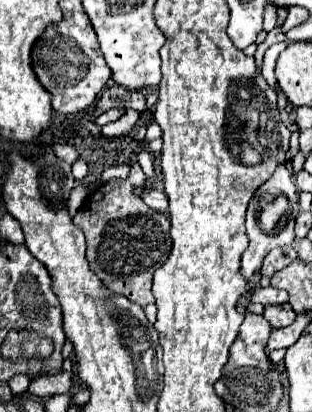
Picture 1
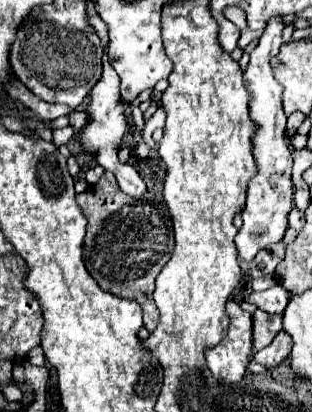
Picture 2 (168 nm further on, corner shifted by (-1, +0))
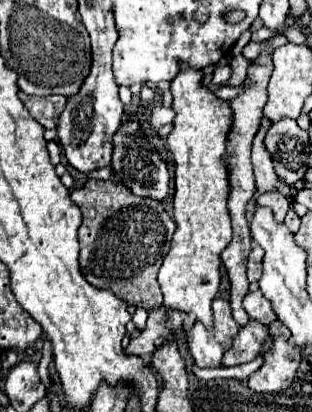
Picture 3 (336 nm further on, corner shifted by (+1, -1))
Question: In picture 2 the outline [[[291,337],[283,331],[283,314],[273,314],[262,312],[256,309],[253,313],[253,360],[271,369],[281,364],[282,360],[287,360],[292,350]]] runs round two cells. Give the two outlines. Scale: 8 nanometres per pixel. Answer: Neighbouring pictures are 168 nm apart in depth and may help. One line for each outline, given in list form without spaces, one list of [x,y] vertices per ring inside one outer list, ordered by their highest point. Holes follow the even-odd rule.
[[[256,309],[253,313],[253,351],[261,351],[270,345],[280,330],[283,330],[283,314]]]
[[[280,330],[270,345],[261,351],[255,352],[253,360],[269,369],[275,368],[281,364],[282,360],[287,360],[292,347],[290,335],[286,331]]]

